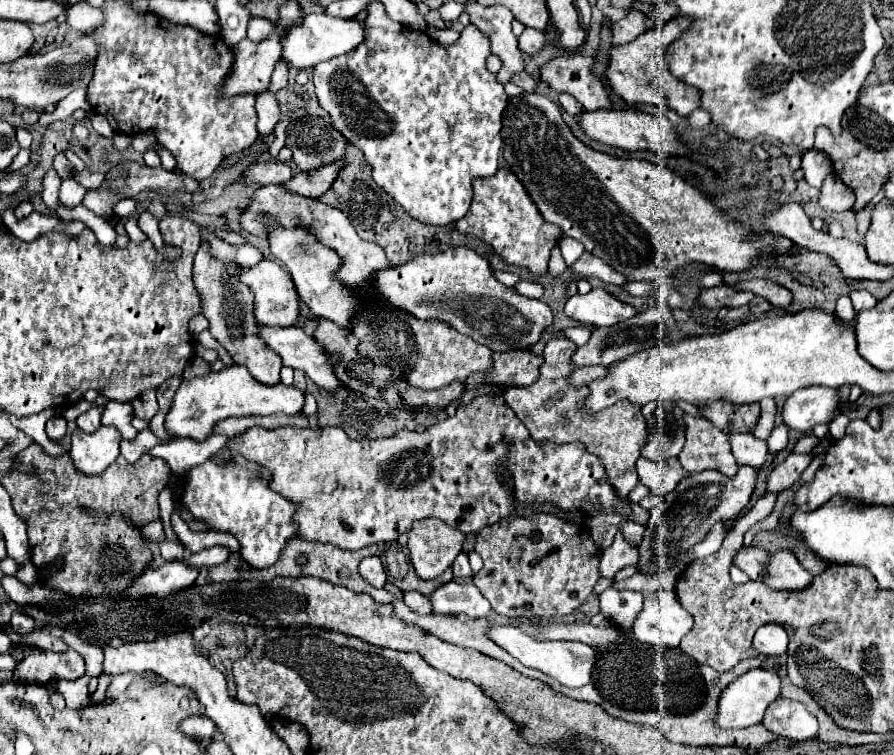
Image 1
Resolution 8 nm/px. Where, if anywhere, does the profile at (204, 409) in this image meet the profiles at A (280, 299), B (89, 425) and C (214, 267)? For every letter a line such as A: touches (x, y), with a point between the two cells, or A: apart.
A: apart
B: apart
C: touches (253, 376)

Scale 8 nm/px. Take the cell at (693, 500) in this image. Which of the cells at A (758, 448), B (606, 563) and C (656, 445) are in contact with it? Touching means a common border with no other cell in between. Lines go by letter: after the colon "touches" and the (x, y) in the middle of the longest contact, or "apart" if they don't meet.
A: touches (750, 466)
B: touches (637, 555)
C: apart

